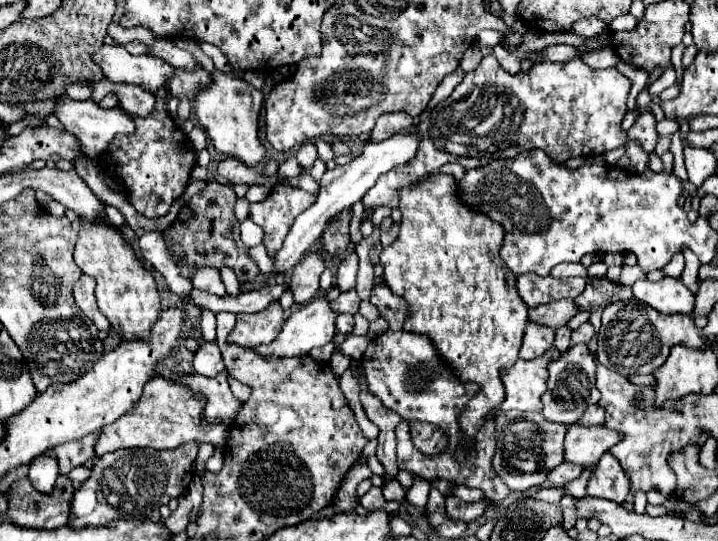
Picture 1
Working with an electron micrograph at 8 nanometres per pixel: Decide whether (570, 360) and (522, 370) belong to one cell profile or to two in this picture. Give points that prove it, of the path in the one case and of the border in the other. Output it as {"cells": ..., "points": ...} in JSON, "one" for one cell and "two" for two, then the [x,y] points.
{"cells":"two","points":[[542,412],[541,397],[545,394],[547,388],[547,381],[549,378],[549,372],[547,371],[547,369],[549,363],[556,361],[562,354]]}

